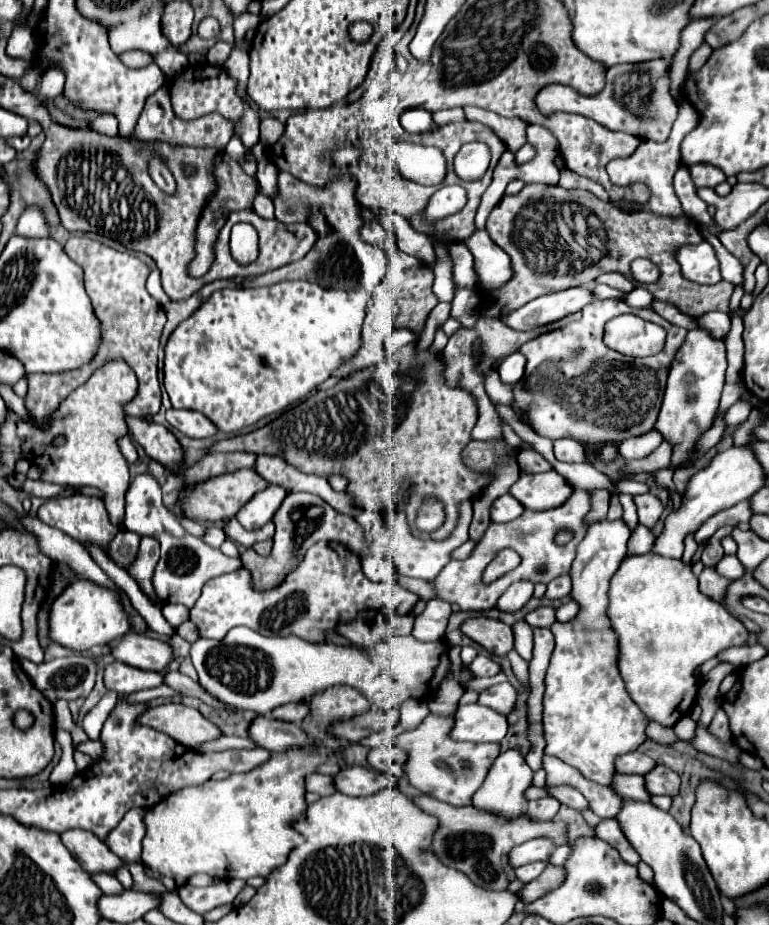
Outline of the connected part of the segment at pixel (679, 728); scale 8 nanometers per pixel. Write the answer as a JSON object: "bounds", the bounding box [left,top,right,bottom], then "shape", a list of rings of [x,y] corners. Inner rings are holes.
{"bounds":[673,717,695,741],"shape":[[[683,717],[673,729],[675,729],[675,733],[677,733],[683,741],[689,741],[689,739],[695,735],[695,721],[691,721],[689,717]]]}

